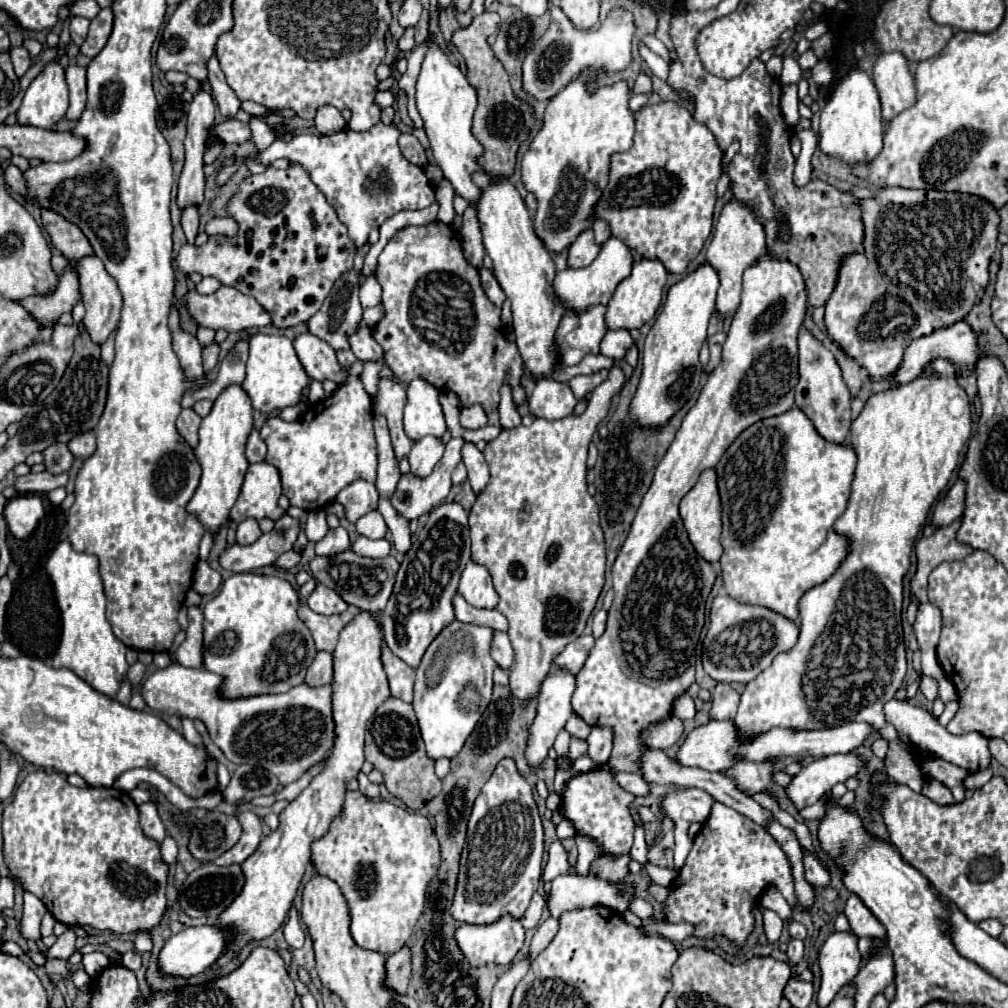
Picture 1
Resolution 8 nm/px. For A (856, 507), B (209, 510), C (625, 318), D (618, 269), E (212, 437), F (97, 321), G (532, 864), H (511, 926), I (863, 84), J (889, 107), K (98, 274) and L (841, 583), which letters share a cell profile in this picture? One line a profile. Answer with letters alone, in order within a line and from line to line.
A L
B E
C
D
F K
G
H
I
J

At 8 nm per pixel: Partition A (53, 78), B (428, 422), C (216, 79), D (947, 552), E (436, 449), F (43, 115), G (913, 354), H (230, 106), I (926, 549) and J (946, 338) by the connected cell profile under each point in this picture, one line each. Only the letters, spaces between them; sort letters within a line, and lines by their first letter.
A F
B
C H
D I
E
G J

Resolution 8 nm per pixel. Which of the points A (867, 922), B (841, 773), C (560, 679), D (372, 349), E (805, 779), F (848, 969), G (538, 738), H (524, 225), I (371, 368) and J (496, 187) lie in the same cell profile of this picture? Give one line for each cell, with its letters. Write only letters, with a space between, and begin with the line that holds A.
A
B E
C G
D
F
H J
I

